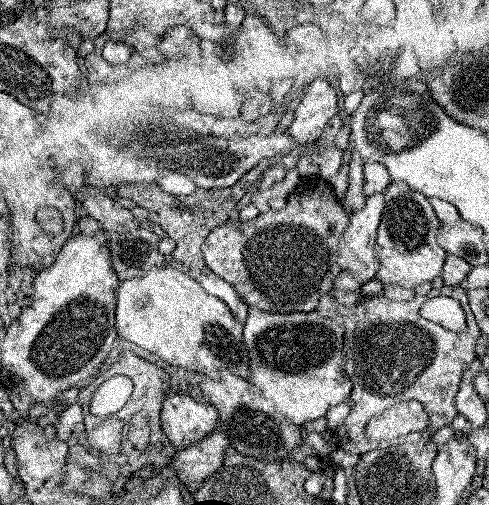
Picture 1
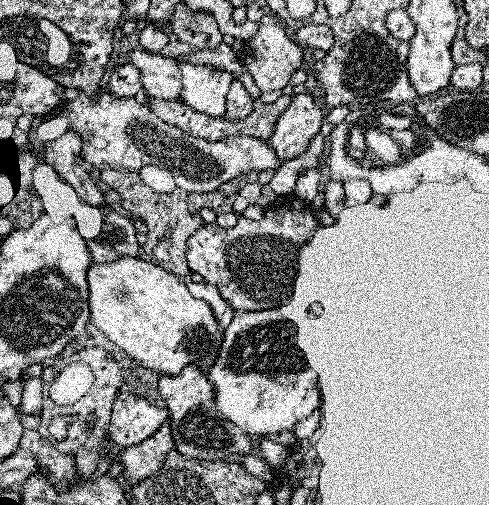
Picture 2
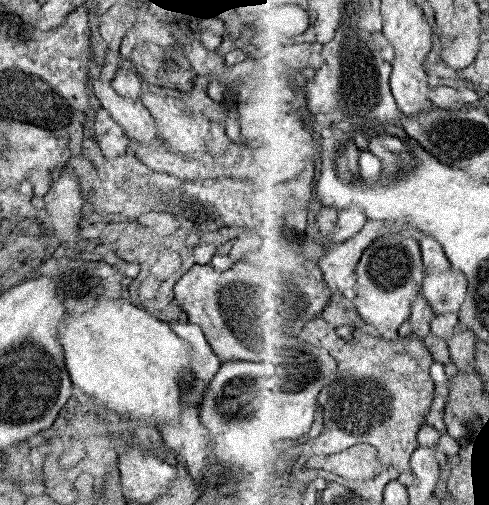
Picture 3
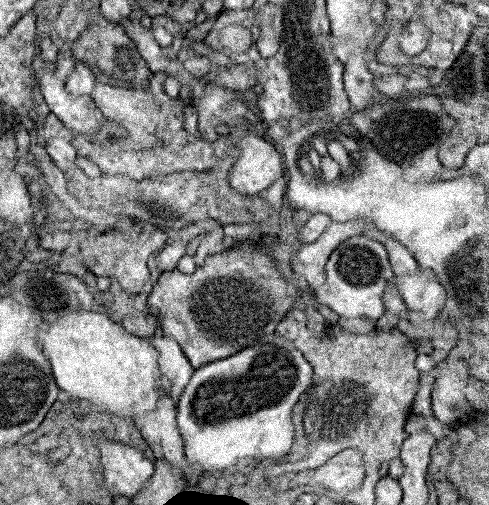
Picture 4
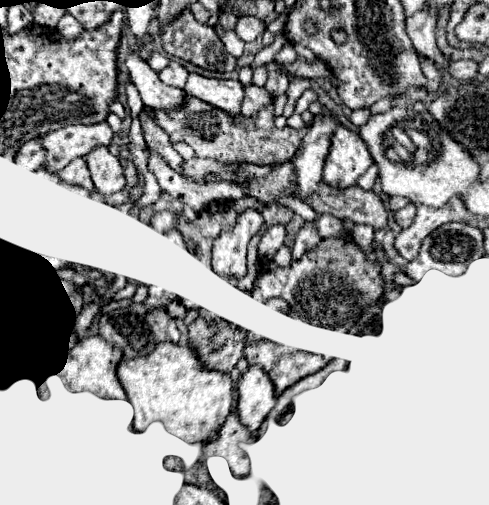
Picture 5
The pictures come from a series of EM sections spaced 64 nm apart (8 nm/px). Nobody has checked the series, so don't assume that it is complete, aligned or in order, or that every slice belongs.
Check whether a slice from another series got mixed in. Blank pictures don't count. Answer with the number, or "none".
none

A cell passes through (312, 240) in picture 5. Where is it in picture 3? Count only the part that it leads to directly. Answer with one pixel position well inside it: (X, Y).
(249, 243)

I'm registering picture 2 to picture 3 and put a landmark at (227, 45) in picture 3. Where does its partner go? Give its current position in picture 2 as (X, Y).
(250, 0)

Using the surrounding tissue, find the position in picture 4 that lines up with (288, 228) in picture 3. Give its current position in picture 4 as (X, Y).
(263, 235)

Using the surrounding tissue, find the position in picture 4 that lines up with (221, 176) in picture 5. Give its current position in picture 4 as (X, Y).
(127, 197)

